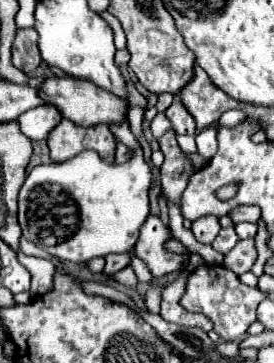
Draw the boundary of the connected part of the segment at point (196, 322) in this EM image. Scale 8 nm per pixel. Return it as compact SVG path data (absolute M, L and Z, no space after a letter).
M183 270L181 276L161 292L161 318L167 322L181 324L181 326L199 326L205 332L209 332L213 324L203 314L191 314L179 306L179 296L183 294L187 276L189 276L187 270Z

